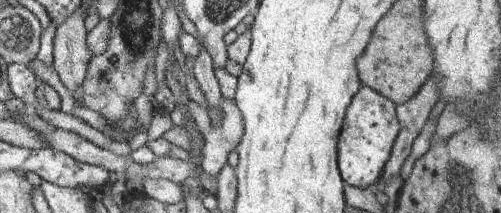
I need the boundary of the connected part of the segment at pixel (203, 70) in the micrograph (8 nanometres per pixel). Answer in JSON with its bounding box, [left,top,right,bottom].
[192,46,222,129]

